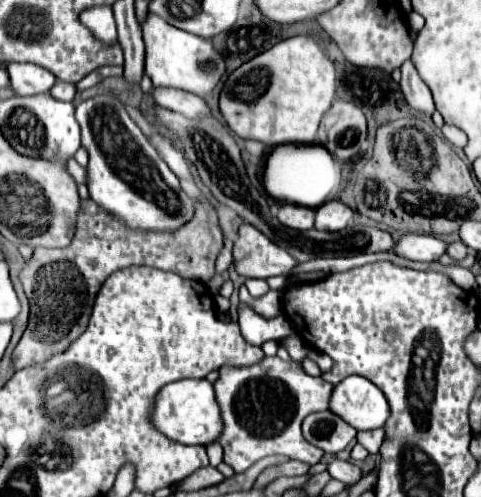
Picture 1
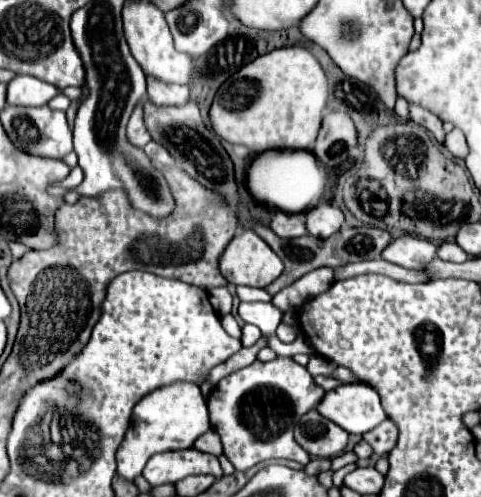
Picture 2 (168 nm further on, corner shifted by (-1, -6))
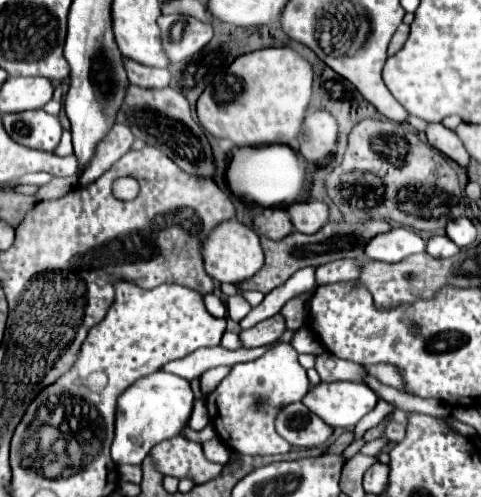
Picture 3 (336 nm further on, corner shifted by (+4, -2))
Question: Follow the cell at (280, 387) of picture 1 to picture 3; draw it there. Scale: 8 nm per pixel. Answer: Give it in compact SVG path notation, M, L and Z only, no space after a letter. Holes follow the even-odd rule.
M290 343L270 347L260 359L232 365L230 373L206 397L210 421L218 437L242 455L278 455L288 453L290 445L280 439L274 429L274 419L282 407L302 401L310 381L306 369L298 363L298 353Z

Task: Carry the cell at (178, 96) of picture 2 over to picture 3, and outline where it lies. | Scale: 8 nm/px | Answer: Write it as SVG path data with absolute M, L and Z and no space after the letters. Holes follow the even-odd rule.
M124 59L126 71L128 71L128 79L132 85L138 87L168 87L170 83L170 71L168 69L154 69L154 67L146 67L142 63L136 63L132 59Z

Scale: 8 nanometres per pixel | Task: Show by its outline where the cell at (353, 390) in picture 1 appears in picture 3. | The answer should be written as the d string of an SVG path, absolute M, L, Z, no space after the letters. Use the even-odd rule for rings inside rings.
M318 383L302 403L330 427L352 429L378 403L378 395L362 383Z

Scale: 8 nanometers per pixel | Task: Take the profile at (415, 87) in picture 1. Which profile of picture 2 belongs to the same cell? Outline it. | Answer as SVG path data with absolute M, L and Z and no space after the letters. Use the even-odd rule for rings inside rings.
M409 103L409 117L411 117L411 121L415 121L415 123L423 125L425 129L429 129L429 131L435 135L435 139L437 139L439 143L443 143L445 131L443 131L441 119L439 119L437 115L433 115L433 113L431 113L429 109L425 109L425 107L417 107L415 103Z

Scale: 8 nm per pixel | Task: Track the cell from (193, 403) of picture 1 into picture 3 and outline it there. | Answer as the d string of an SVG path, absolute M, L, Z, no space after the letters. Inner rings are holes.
M156 371L140 377L128 387L116 403L116 437L112 443L112 459L118 465L140 465L154 445L182 433L182 427L190 419L194 395L190 383L178 375Z

